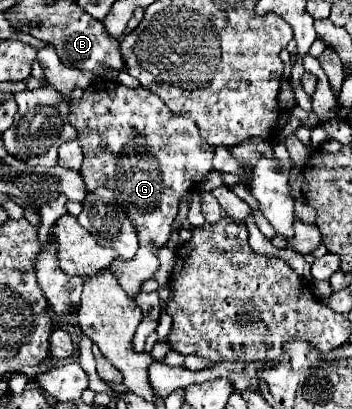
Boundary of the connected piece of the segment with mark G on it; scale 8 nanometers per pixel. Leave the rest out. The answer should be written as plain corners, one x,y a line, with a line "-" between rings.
99,79
89,89
85,89
81,99
73,99
69,105
71,105
69,121
77,129
77,141
85,155
79,171
87,185
87,191
93,191
97,187
111,189
117,203
123,207
123,211
127,213
127,217
131,219
133,227
139,233
141,247
135,253
133,261
115,259
109,267
117,275
123,289
131,293
131,297
135,297
139,293
141,283
151,279
153,273
159,269
159,259
155,259
153,249
147,245
155,243
163,247
169,241
171,223
177,217
181,199
189,193
189,187
193,189
195,185
199,185
213,169
215,147
207,145
203,137
199,137
199,129
191,119
171,113
167,105
159,97
155,97
155,93
143,87
129,89
117,81

